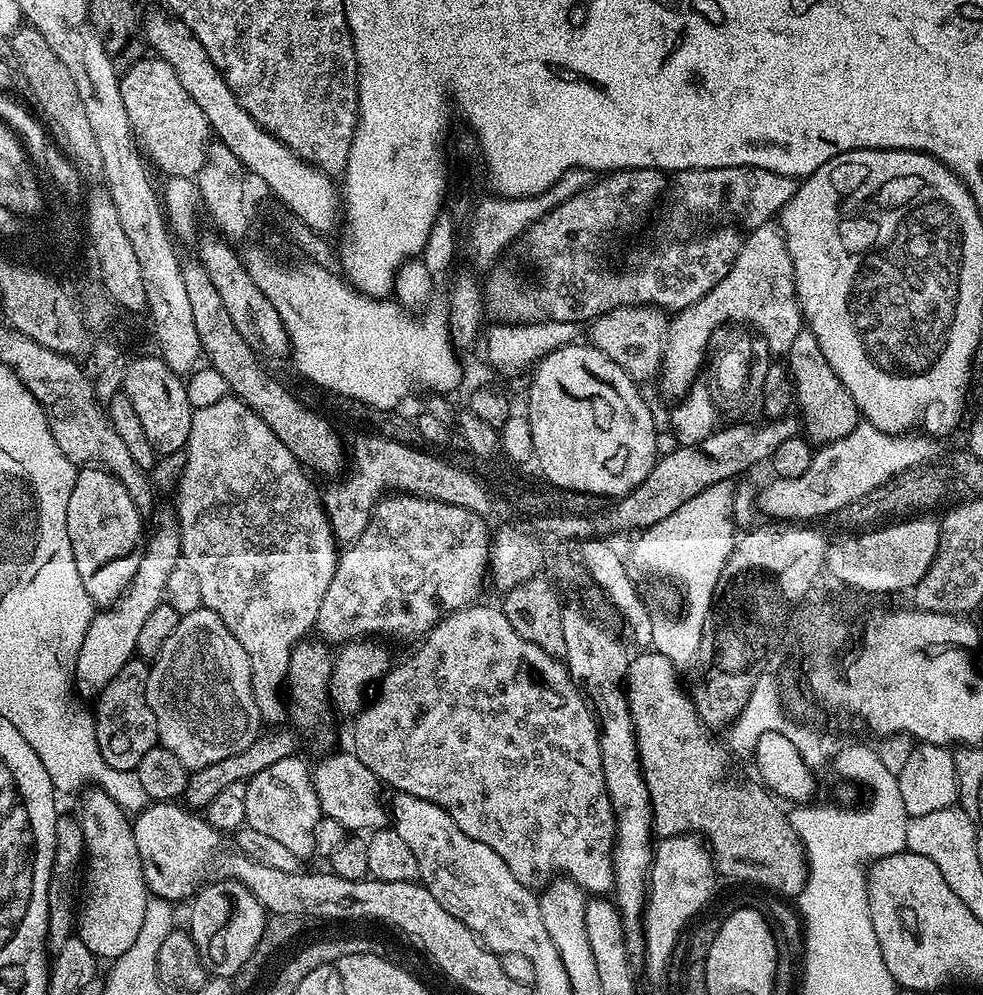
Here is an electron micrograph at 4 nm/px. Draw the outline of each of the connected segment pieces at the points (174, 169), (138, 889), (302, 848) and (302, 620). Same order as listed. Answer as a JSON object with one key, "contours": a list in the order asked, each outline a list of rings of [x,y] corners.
{"contours":[[[[142,58],[137,64],[130,65],[119,77],[122,106],[126,106],[126,118],[132,127],[135,143],[139,145],[143,155],[153,165],[156,163],[164,171],[165,177],[186,176],[194,178],[208,161],[210,129],[206,122],[206,114],[202,114],[202,106],[198,106],[198,102],[194,102],[194,98],[190,98],[190,94],[186,94],[185,87],[178,80],[178,74],[174,74],[174,66],[170,66],[168,60],[148,59]]],[[[95,786],[89,787],[83,793],[84,801],[80,804],[79,822],[84,831],[84,850],[86,853],[86,879],[82,884],[82,907],[78,912],[78,935],[82,942],[86,942],[86,950],[90,950],[101,961],[111,962],[117,960],[122,954],[126,954],[126,950],[130,950],[130,946],[134,946],[134,938],[138,938],[138,930],[142,930],[142,917],[146,915],[146,902],[150,898],[148,891],[148,883],[144,881],[144,871],[142,870],[142,858],[138,858],[138,842],[134,842],[134,834],[132,833],[132,820],[129,813],[118,806],[118,802],[114,802],[114,798],[110,798],[110,794],[106,794],[101,788]]],[[[299,755],[284,758],[282,762],[274,762],[274,766],[266,766],[262,774],[254,774],[252,780],[246,783],[246,818],[245,825],[258,834],[267,834],[269,838],[276,839],[281,846],[287,846],[296,856],[310,857],[316,850],[316,827],[320,825],[321,811],[318,794],[312,782],[312,768],[306,761],[300,760]]],[[[231,394],[221,397],[211,406],[202,406],[193,411],[190,438],[182,449],[183,456],[184,473],[180,476],[180,509],[175,509],[174,512],[176,526],[180,529],[180,555],[183,563],[185,565],[188,563],[188,568],[192,571],[197,586],[200,587],[199,603],[203,607],[214,610],[214,614],[218,614],[218,618],[222,618],[222,622],[230,626],[230,632],[234,634],[234,638],[242,642],[242,650],[250,654],[254,698],[258,702],[261,721],[268,726],[283,725],[286,720],[286,700],[282,693],[286,688],[292,647],[315,629],[318,610],[322,606],[322,597],[325,596],[326,589],[330,586],[330,578],[334,578],[338,559],[338,541],[336,535],[332,533],[332,527],[324,509],[321,489],[319,487],[316,489],[312,485],[311,478],[313,477],[309,475],[296,456],[290,454],[290,450],[286,450],[278,434],[274,434],[274,430],[270,430],[270,426],[262,422],[260,415],[247,402]]]]}

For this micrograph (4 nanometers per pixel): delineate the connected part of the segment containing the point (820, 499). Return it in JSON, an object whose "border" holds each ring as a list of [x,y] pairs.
{"border":[[[861,422],[842,438],[817,447],[812,454],[810,470],[802,478],[772,478],[758,492],[758,508],[765,517],[776,522],[816,522],[819,516],[835,517],[844,507],[858,498],[890,482],[904,471],[926,465],[933,459],[936,448],[927,435],[883,432],[873,424]]]}

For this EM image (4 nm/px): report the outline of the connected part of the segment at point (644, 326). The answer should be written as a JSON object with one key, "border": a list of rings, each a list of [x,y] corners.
{"border":[[[639,304],[629,308],[615,308],[596,317],[591,325],[591,343],[606,358],[618,362],[630,379],[643,382],[655,381],[660,374],[660,364],[664,361],[664,343],[668,337],[670,316],[663,308],[653,308],[651,304]]]}

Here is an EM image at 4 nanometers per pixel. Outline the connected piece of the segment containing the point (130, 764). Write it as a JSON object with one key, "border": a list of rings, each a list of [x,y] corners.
{"border":[[[130,659],[95,701],[94,719],[98,750],[102,750],[102,758],[106,766],[114,766],[114,770],[135,772],[142,758],[149,753],[151,748],[157,747],[160,739],[154,710],[150,710],[146,702],[149,667],[147,659]]]}

